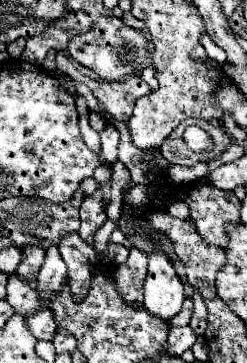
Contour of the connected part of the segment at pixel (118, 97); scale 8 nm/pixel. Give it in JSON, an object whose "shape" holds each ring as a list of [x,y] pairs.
{"shape":[[[63,51],[57,53],[57,67],[61,71],[65,71],[71,79],[85,83],[93,91],[93,95],[99,99],[99,103],[103,103],[107,107],[109,115],[119,121],[129,121],[135,101],[149,93],[149,87],[145,85],[145,81],[141,77],[129,77],[125,81],[111,81],[111,83],[101,81],[101,79],[91,79],[91,77],[79,73]]]}

